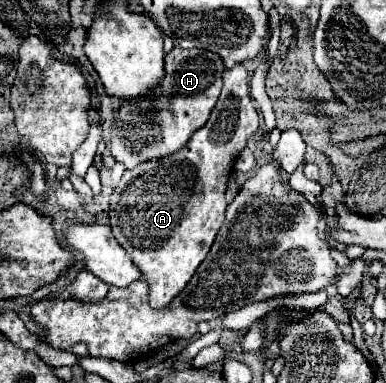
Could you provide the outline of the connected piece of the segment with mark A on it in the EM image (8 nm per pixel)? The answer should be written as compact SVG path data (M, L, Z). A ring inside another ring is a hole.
M235 65L227 69L223 83L221 97L207 125L197 129L183 149L143 161L125 171L111 193L109 219L113 235L149 281L153 309L169 305L209 253L225 221L225 189L233 163L259 127L259 115L249 97L249 75L245 67Z

